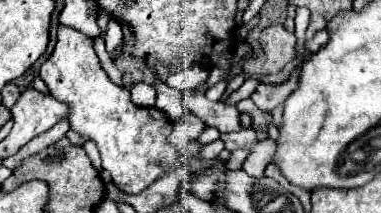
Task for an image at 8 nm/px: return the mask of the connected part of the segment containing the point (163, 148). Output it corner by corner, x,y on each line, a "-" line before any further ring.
61,25
57,45
51,57
41,65
39,77
49,87
49,95
69,105
71,129
97,145
103,169
125,193
141,193
147,185
175,167
181,149
167,145
173,123
155,107
135,107
129,101
127,89
115,85
103,71
93,39

